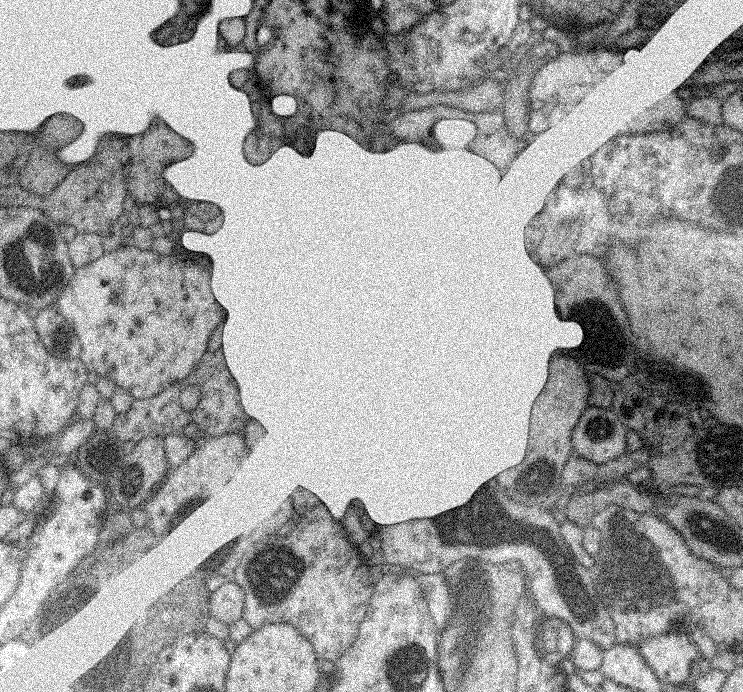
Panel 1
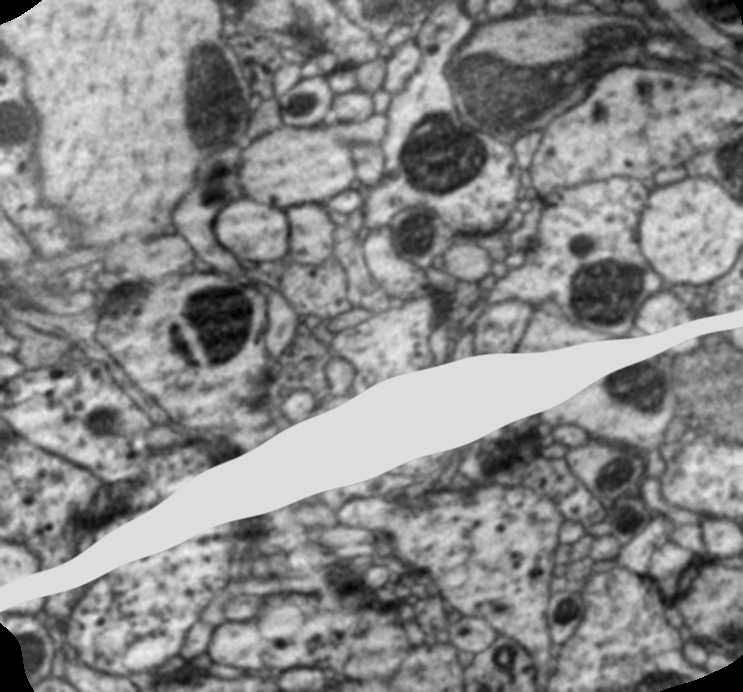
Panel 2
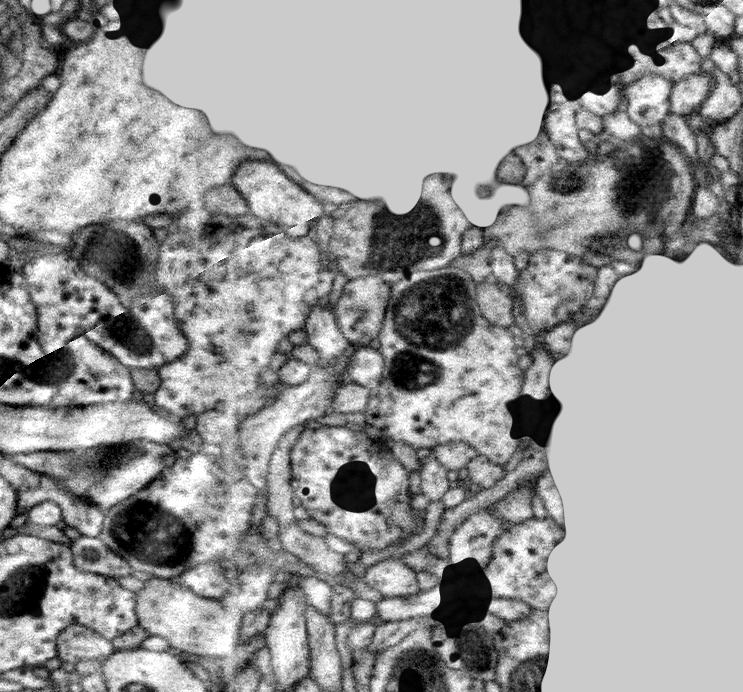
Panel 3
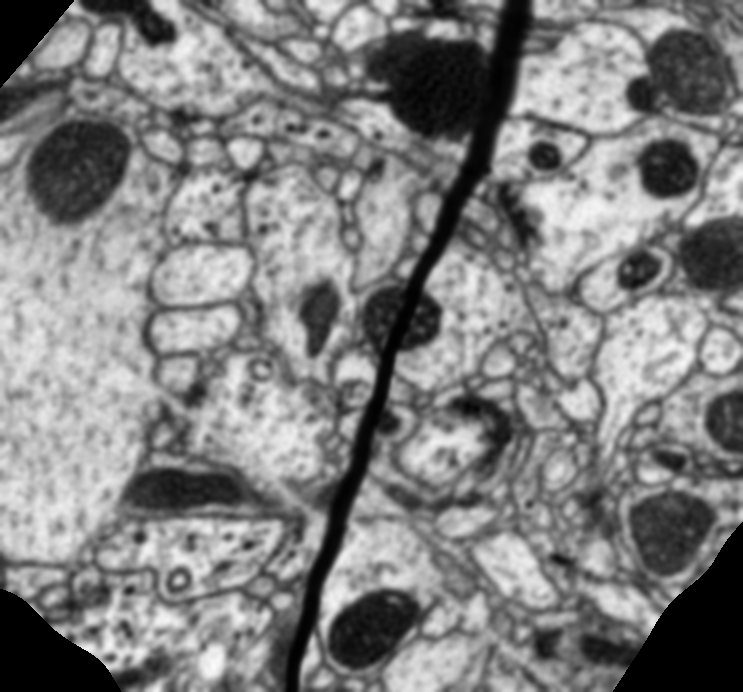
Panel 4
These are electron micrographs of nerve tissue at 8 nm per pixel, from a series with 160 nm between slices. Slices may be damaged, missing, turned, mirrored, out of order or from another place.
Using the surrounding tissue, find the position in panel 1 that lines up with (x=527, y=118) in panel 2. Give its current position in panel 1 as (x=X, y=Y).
(x=446, y=606)

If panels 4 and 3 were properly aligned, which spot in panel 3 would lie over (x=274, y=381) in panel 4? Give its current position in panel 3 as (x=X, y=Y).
(x=309, y=253)

